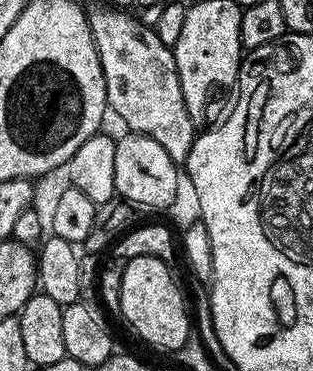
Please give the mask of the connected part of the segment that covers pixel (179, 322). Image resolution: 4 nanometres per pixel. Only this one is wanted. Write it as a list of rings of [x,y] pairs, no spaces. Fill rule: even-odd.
[[[132,257],[123,265],[120,280],[121,317],[131,324],[131,329],[155,349],[176,351],[193,332],[191,317],[187,314],[187,301],[183,289],[171,274],[172,266],[156,257]]]

